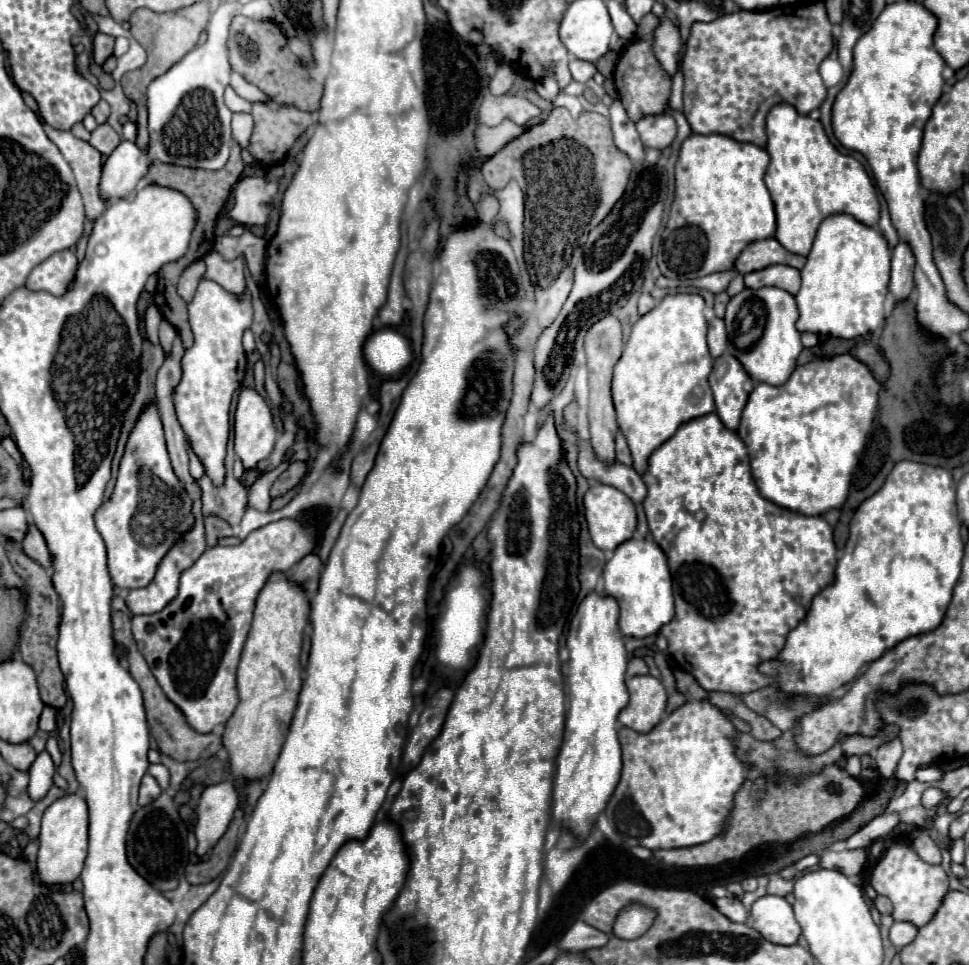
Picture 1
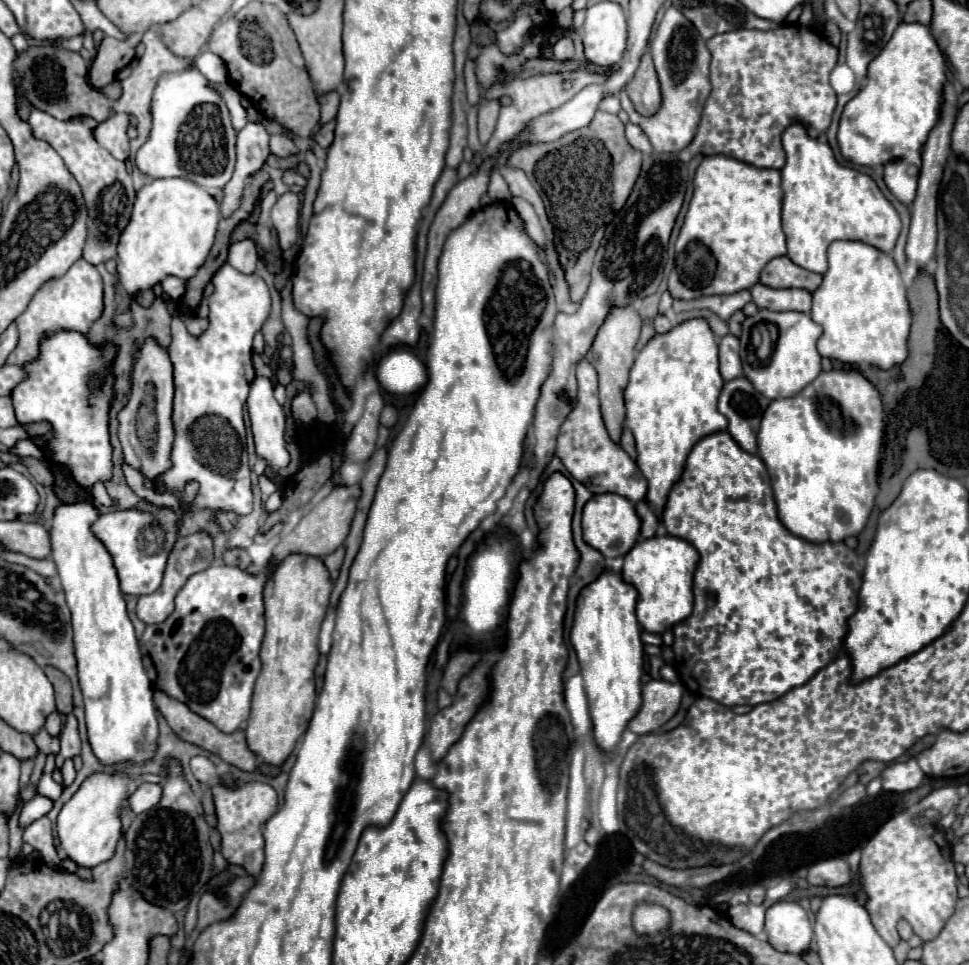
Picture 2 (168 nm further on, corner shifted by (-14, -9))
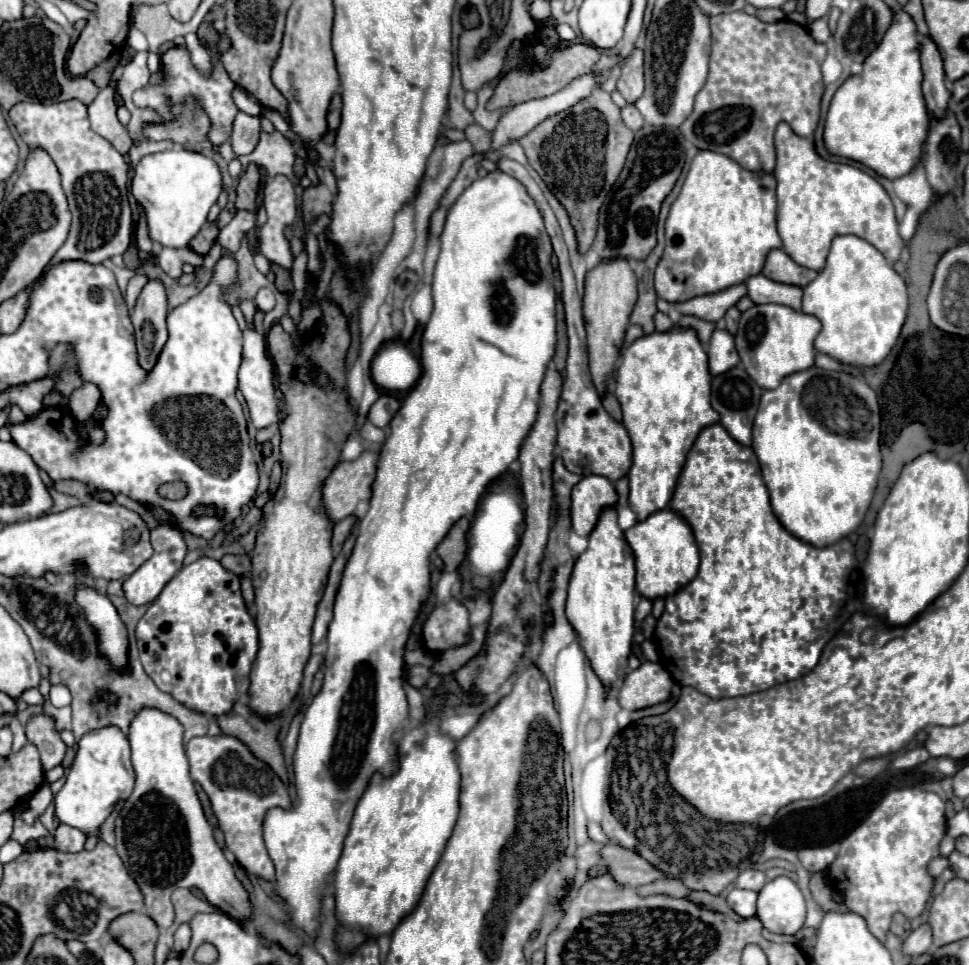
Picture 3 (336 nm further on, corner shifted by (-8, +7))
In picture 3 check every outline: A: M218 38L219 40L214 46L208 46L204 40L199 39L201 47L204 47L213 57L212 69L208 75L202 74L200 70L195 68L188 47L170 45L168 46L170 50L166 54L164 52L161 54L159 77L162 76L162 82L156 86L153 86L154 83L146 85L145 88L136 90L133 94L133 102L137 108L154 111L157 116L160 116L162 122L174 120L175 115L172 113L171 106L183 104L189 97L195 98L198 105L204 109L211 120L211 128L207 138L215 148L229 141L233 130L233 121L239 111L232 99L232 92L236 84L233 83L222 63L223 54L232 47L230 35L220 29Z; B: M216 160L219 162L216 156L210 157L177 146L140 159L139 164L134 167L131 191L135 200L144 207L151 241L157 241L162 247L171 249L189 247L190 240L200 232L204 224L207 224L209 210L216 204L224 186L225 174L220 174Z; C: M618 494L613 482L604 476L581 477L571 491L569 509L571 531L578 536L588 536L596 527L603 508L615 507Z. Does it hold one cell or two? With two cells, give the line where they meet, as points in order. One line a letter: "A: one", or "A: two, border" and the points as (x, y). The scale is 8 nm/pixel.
A: one
B: one
C: one

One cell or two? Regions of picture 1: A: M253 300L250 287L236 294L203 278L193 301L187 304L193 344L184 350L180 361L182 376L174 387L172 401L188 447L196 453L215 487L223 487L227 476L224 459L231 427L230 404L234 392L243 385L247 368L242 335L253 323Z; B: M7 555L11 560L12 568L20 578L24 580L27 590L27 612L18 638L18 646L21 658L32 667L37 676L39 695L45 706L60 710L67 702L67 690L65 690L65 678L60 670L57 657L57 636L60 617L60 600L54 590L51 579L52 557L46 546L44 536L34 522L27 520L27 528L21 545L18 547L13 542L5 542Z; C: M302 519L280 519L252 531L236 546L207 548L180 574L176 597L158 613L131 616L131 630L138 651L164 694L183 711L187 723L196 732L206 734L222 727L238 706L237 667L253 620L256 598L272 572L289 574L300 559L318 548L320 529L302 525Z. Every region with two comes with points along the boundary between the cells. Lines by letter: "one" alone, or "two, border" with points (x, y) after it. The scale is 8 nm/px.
A: one
B: two, border (19, 546), (29, 558), (32, 558), (49, 571)
C: one

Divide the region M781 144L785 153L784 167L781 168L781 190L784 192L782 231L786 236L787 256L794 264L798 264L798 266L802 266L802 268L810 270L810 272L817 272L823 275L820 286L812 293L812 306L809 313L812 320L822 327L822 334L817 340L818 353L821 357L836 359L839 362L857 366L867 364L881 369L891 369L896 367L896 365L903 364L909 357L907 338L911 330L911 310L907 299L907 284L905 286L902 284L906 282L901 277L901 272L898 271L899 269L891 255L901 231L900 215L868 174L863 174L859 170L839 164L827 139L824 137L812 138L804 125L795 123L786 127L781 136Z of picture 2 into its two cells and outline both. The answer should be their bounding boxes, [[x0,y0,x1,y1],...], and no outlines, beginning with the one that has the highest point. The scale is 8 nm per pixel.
[[781,123,901,275],[811,240,911,369]]

